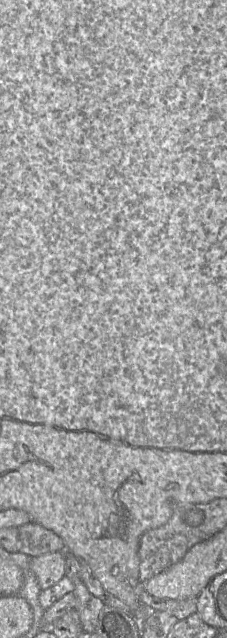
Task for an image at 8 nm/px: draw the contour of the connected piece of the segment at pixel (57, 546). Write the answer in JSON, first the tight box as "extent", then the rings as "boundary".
{"extent":[18,522,65,557],"boundary":[[[30,522],[18,527],[20,551],[30,557],[36,557],[52,552],[65,553],[65,543],[52,530],[40,524]]]}

